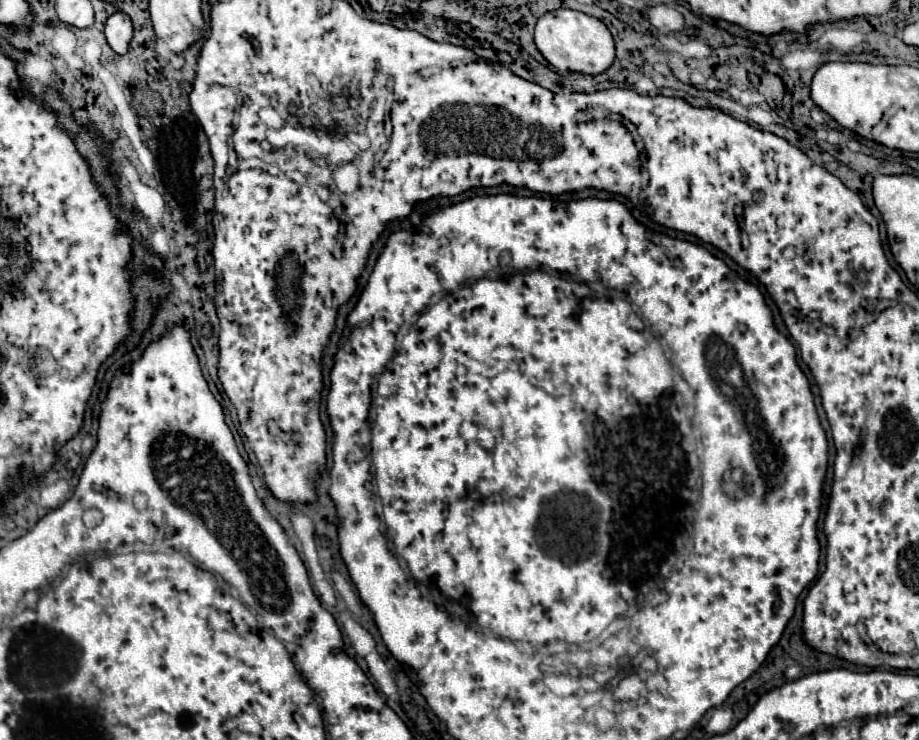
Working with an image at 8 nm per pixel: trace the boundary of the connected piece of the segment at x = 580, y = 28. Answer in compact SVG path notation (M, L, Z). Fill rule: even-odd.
M556 9L542 15L536 23L536 47L558 71L578 71L598 75L606 71L614 61L614 39L608 27L586 13L574 9Z

